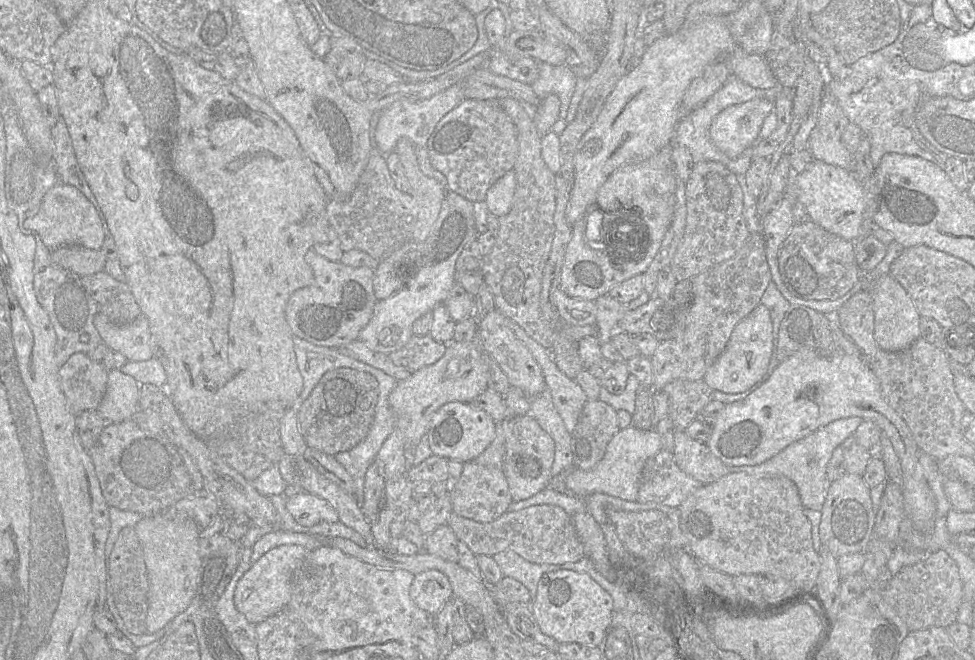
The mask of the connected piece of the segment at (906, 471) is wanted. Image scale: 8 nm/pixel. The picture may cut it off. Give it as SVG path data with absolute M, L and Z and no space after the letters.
M799 351L793 356L786 359L785 361L780 362L776 366L776 368L773 370L768 380L764 382L759 388L757 388L755 391L749 394L745 399L726 404L724 406L723 410L719 413L715 423L712 426L711 436L706 444L708 448L710 449L710 451L728 467L758 465L767 461L771 457L775 456L791 443L805 438L806 436L830 424L833 421L843 419L843 418L849 418L849 417L859 417L859 418L862 418L863 420L871 420L875 422L882 430L883 436L887 437L891 441L893 448L895 450L895 453L899 459L902 476L903 476L903 495L902 495L903 496L903 520L908 521L909 525L911 525L914 530L917 530L920 532L927 532L927 533L923 533L926 535L930 534L931 533L930 531L932 531L932 529L934 528L934 522L936 519L936 503L935 503L935 499L932 494L932 491L924 476L923 469L919 464L920 449L906 422L895 410L893 410L887 404L886 400L884 399L882 395L880 382L878 378L875 376L869 364L860 353L834 354L833 356L827 358L827 357L818 356L814 351Z

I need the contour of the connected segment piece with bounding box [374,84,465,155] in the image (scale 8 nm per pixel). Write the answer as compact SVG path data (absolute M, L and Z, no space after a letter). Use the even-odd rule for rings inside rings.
M454 85L432 97L424 100L400 100L384 108L378 115L374 132L374 144L383 155L394 152L397 142L401 138L410 140L416 147L425 148L438 122L456 106L465 100L463 88Z

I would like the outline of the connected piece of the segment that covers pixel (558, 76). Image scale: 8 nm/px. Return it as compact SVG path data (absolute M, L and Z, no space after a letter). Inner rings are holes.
M537 62L538 78L531 85L537 98L542 101L550 94L560 99L559 118L551 132L560 135L567 127L566 117L573 96L578 77L571 69L564 65L553 66L544 62Z

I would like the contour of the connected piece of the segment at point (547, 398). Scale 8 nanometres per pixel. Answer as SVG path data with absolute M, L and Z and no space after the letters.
M549 389L530 399L528 415L537 420L539 425L553 439L555 458L551 468L551 476L555 477L565 470L574 468L571 450L571 434L567 431L563 420L558 414Z

